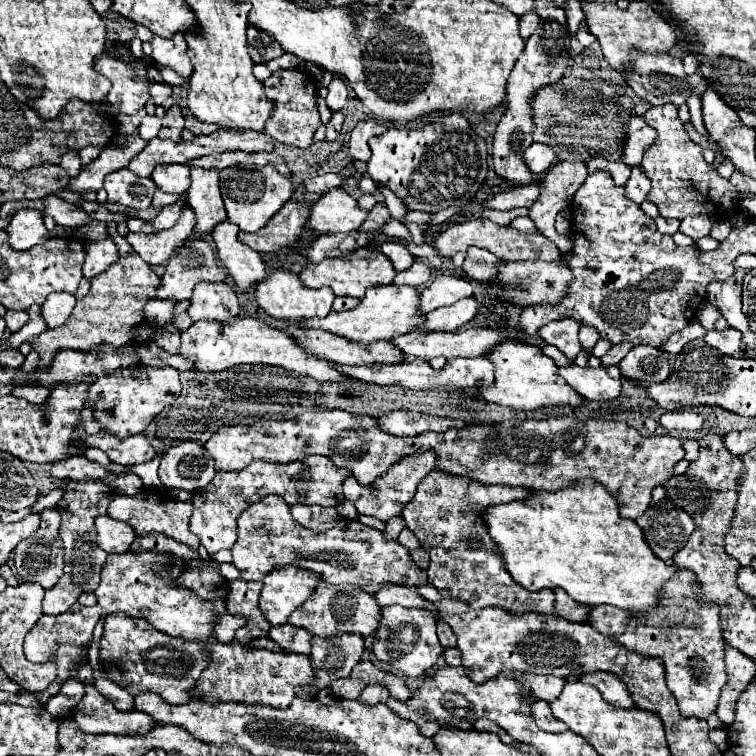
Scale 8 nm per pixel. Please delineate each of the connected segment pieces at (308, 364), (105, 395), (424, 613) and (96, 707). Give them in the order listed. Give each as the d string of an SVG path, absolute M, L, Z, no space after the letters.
M239 318L231 322L215 322L215 320L197 320L189 330L181 334L181 356L195 356L195 370L201 372L217 372L227 370L237 364L269 364L279 366L295 374L311 376L323 382L347 382L351 378L339 374L333 362L319 360L307 356L303 348L295 344L295 340L283 330L269 328L267 324L253 318Z
M144 365L142 371L143 374L137 366L129 367L97 378L97 382L89 386L89 396L83 404L75 430L85 436L115 434L119 438L127 438L143 432L165 406L175 404L175 400L181 396L179 372L173 368L149 368Z
M387 606L383 608L381 624L373 636L375 658L393 672L401 672L407 678L419 678L429 672L443 654L443 646L435 632L435 616L425 608L403 608Z
M83 658L83 662L77 666L75 674L71 676L73 680L79 680L85 684L85 694L79 702L79 706L75 706L71 710L71 718L75 718L75 722L79 724L79 728L87 734L145 734L147 730L153 728L153 718L139 712L139 710L133 710L133 712L119 712L103 694L99 694L93 686L95 678L93 678L93 668L89 666L87 658Z

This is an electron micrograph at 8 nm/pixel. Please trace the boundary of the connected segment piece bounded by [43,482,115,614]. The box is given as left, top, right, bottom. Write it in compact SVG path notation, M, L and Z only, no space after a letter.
M65 482L65 484L61 484L61 488L63 488L63 498L59 500L57 510L63 516L59 538L63 542L63 552L65 552L65 556L63 556L65 572L51 590L45 590L45 598L43 598L45 614L67 612L67 608L73 602L77 602L77 598L83 592L93 592L99 586L99 574L101 574L107 554L95 542L97 530L95 530L93 522L99 514L107 514L107 506L109 506L111 498L115 496L115 490L111 490L103 482Z

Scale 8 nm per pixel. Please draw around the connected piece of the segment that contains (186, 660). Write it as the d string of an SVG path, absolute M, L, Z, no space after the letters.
M109 614L105 618L105 632L99 642L99 664L111 682L129 690L133 696L153 692L159 694L167 704L185 704L191 700L189 690L209 666L209 656L199 642L171 638L155 630L143 618Z

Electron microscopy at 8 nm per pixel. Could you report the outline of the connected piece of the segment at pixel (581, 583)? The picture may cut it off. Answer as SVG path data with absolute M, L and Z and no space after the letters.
M581 478L579 482L557 492L531 490L525 500L485 508L481 518L487 524L489 536L497 544L499 554L503 556L505 568L525 590L539 592L543 588L563 588L579 604L611 604L631 610L633 614L649 614L657 608L655 602L659 588L675 574L671 564L659 560L651 552L641 528L633 520L619 516L615 498L593 478Z

